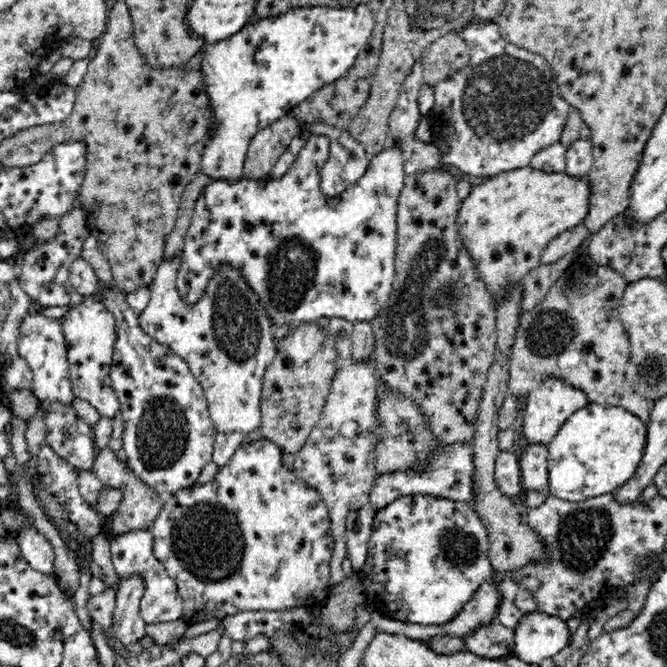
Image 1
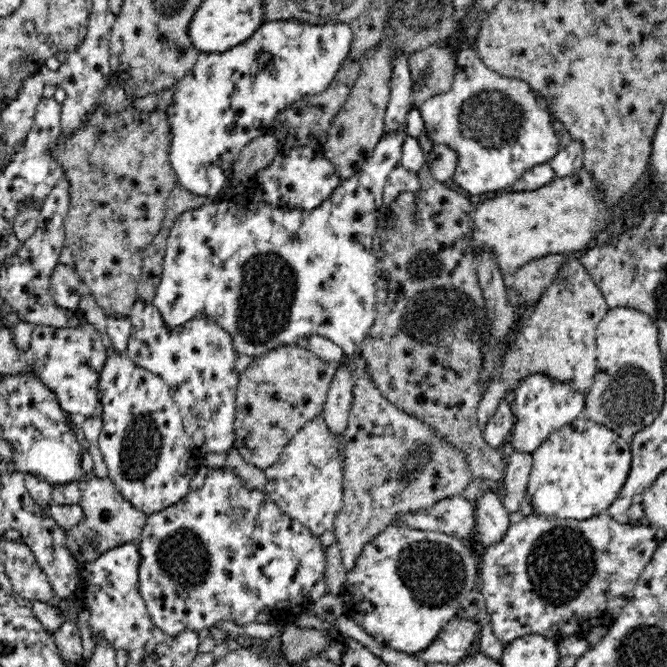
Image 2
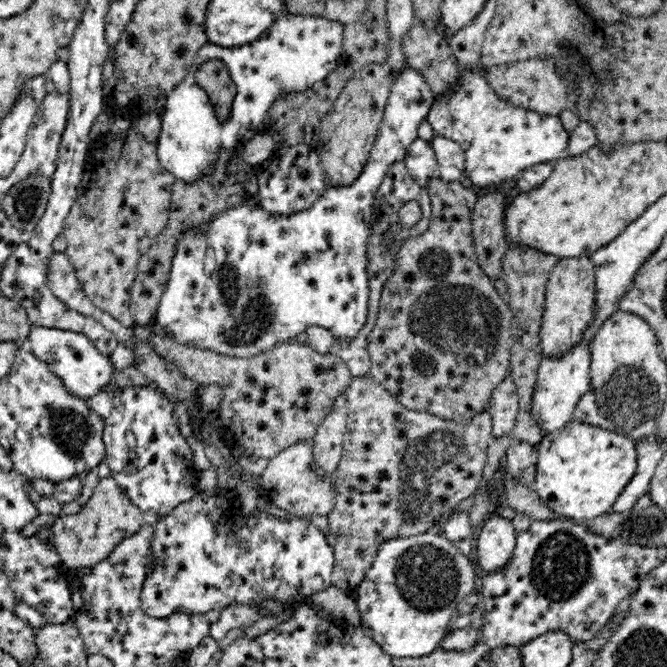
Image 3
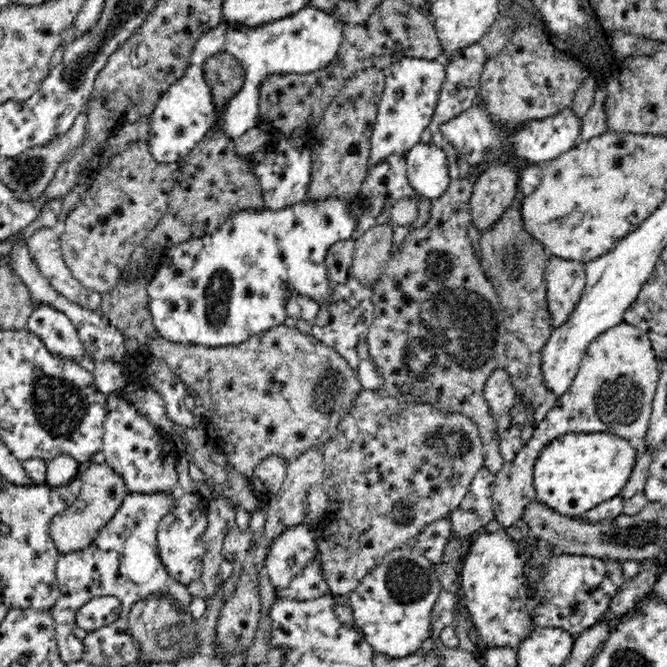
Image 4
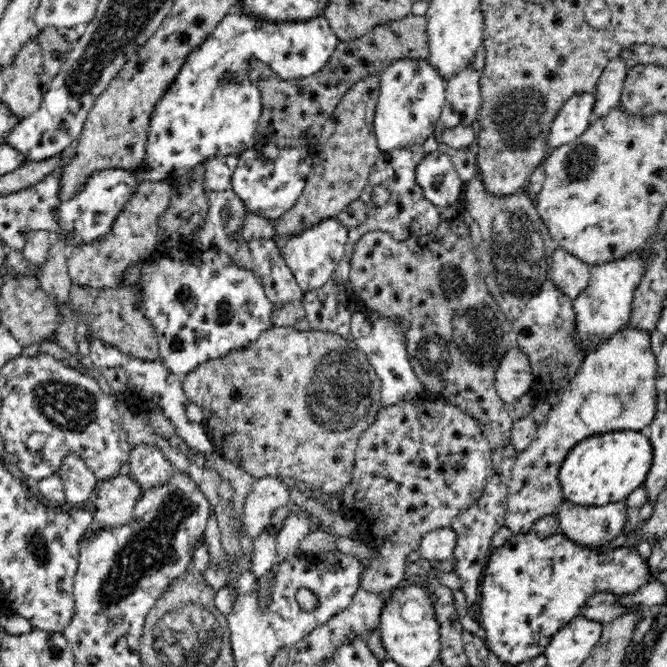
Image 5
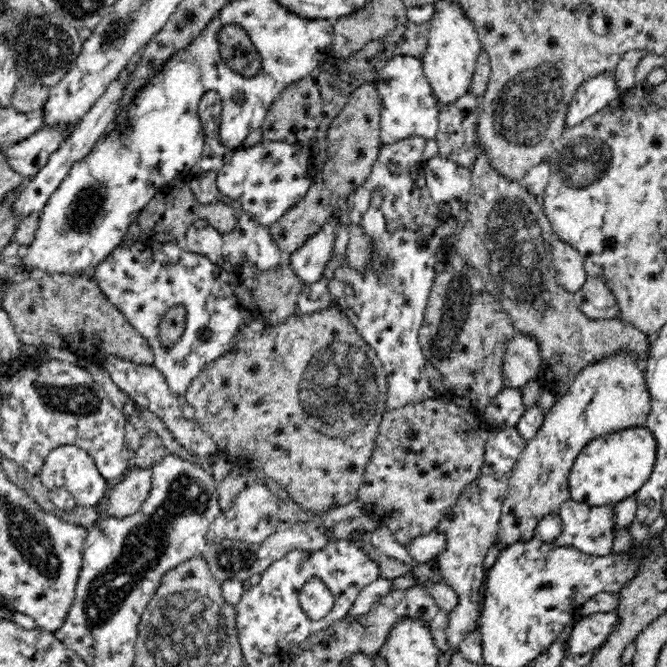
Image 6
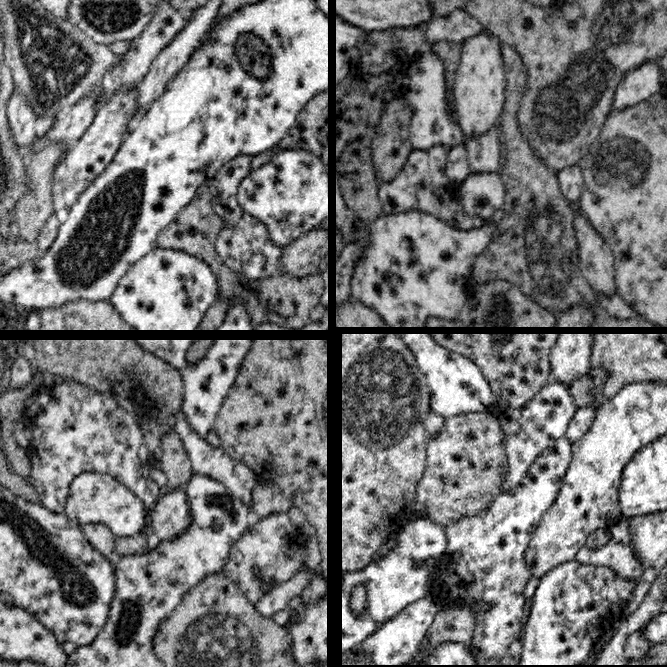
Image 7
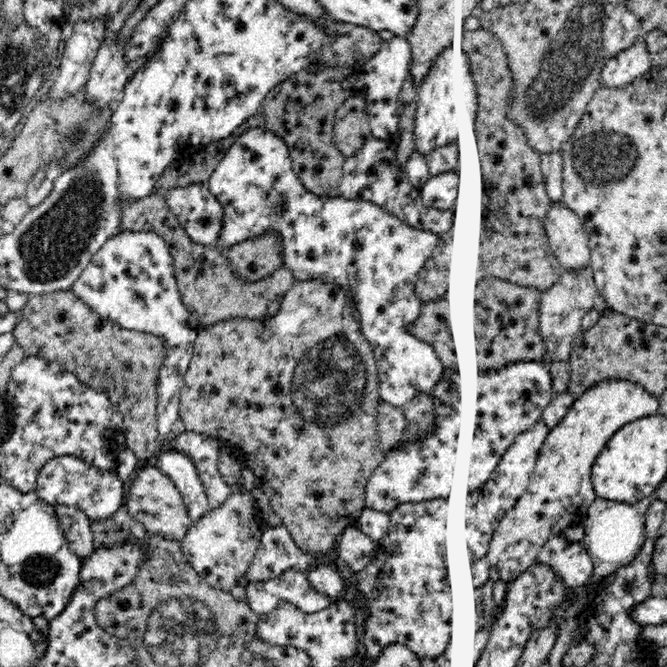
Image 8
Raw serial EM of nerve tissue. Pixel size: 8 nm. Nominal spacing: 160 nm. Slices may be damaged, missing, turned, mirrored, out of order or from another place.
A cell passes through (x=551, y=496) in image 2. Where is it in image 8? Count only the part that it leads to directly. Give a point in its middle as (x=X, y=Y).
(x=636, y=462)

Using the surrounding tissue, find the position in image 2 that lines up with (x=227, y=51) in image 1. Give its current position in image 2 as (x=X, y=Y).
(x=212, y=68)

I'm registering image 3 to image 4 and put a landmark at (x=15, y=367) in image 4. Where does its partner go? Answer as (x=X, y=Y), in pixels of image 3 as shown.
(x=24, y=384)

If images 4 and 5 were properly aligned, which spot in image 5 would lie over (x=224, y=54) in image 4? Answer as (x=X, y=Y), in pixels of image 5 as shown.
(x=222, y=64)

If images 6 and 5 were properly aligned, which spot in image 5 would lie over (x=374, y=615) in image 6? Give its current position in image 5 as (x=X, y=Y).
(x=374, y=615)

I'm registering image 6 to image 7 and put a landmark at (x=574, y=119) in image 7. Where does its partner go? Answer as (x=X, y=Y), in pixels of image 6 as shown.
(x=543, y=114)

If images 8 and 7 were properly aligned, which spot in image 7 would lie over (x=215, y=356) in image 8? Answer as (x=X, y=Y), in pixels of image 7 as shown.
(x=251, y=379)

